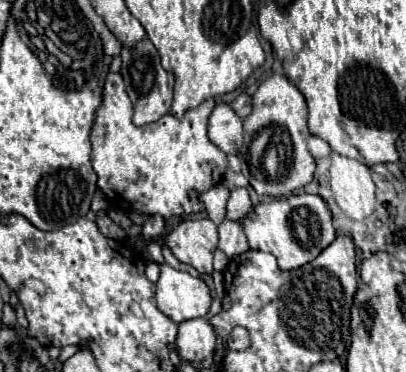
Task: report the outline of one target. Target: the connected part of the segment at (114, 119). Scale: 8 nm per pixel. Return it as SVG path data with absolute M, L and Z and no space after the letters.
M109 73L105 79L105 87L103 87L103 103L97 111L95 125L91 131L91 143L93 143L91 163L99 177L97 187L105 193L109 205L115 209L127 211L127 213L139 211L139 213L147 213L147 215L161 215L165 219L201 211L203 205L197 203L197 199L191 197L191 193L195 193L195 191L203 193L203 183L205 183L205 191L211 189L213 185L217 185L227 167L227 155L207 139L207 119L209 119L213 107L215 107L215 99L207 99L199 107L189 109L183 119L175 119L169 113L153 125L135 127L131 123L133 105L125 93L123 79L119 73Z

